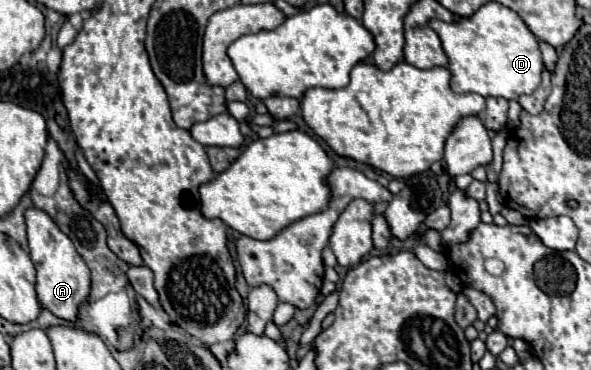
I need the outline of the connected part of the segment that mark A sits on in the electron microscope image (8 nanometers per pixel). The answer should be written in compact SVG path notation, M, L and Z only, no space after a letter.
M28 208L26 218L26 236L30 258L36 268L36 294L42 306L46 306L58 318L76 322L78 306L86 300L90 292L90 268L76 252L72 240L54 224L54 220L40 208Z

